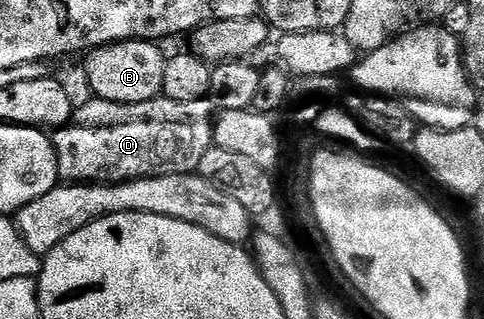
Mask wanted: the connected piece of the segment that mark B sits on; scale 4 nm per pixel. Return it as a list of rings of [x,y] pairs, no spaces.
[[[130,38],[124,42],[109,42],[105,46],[96,46],[86,55],[87,63],[83,70],[87,73],[87,82],[91,85],[91,94],[101,100],[117,104],[141,104],[163,94],[165,64],[162,45],[146,38]]]

